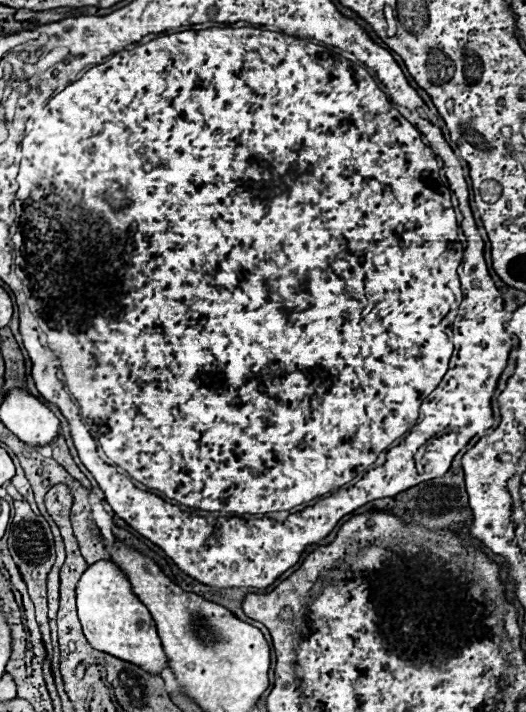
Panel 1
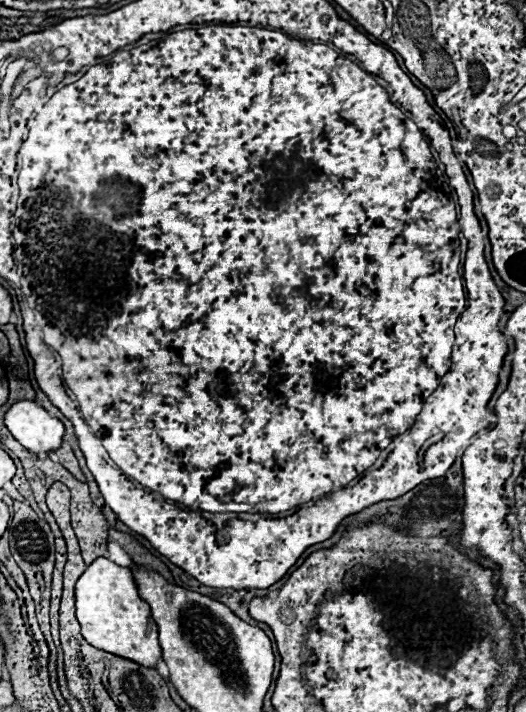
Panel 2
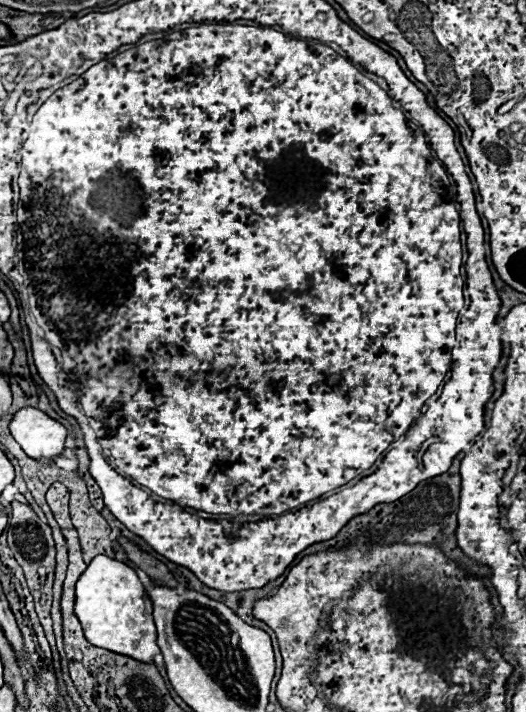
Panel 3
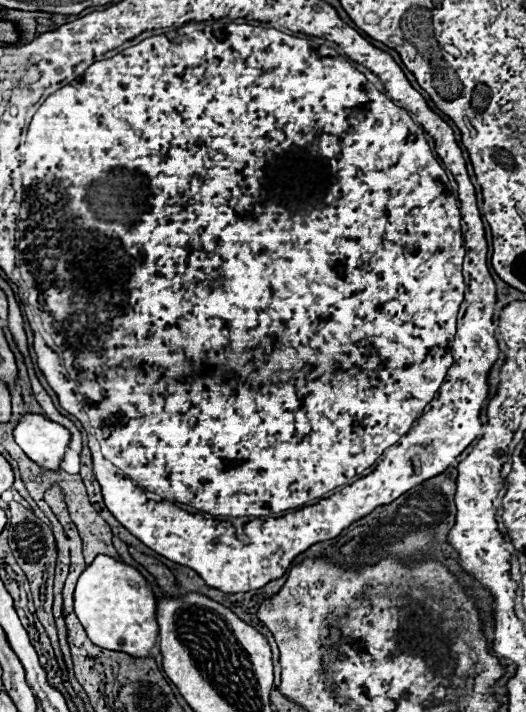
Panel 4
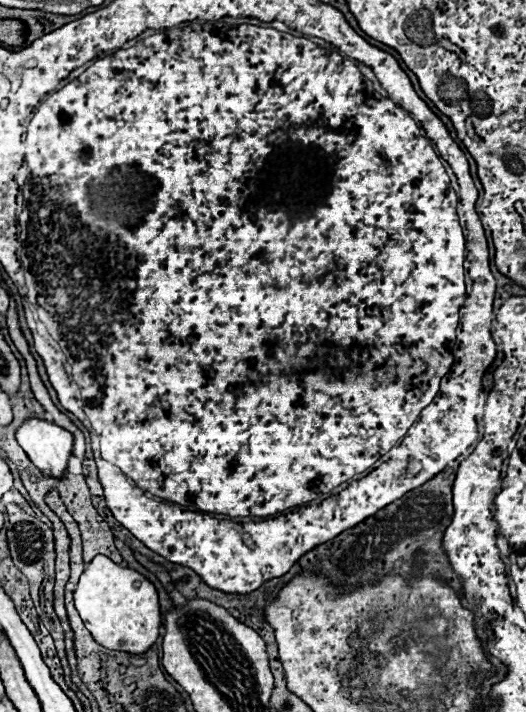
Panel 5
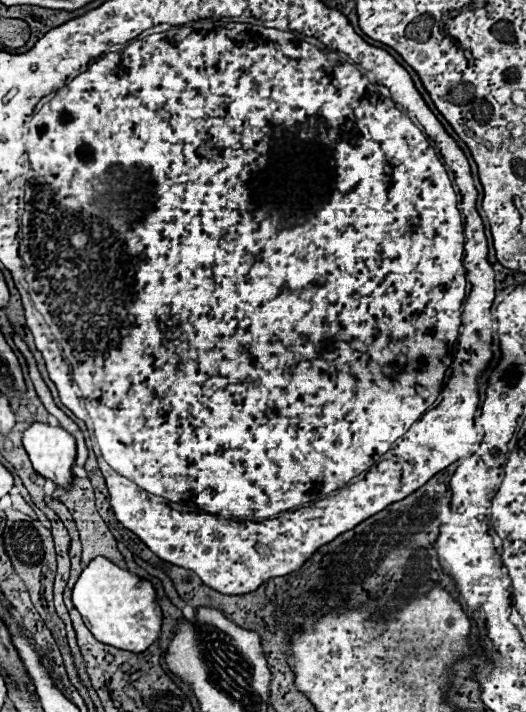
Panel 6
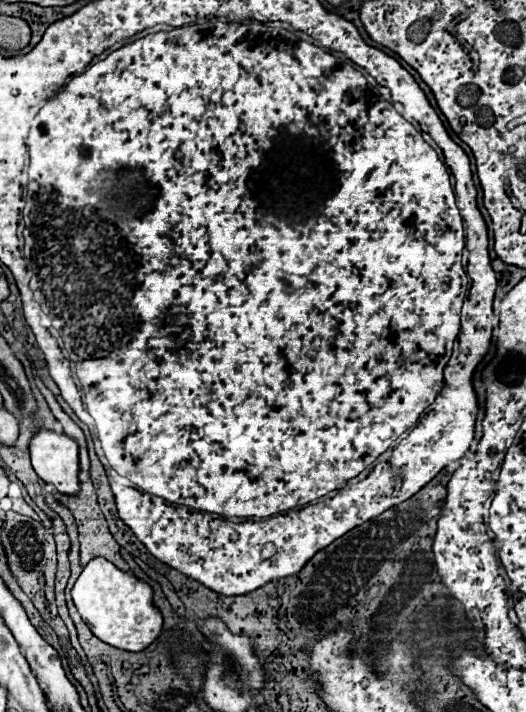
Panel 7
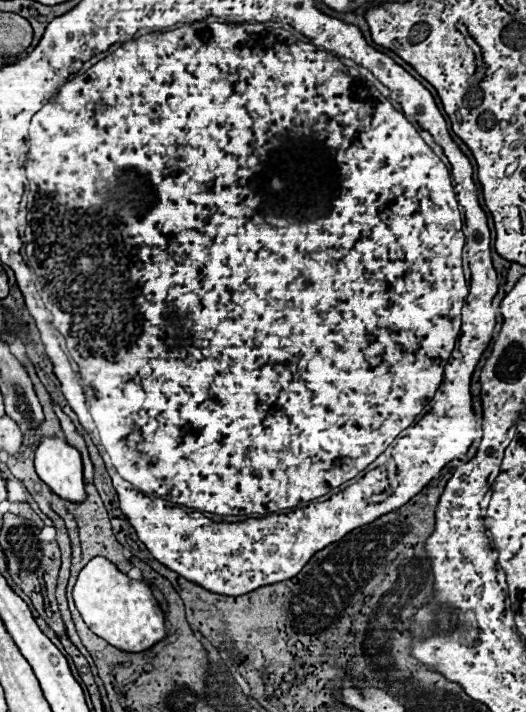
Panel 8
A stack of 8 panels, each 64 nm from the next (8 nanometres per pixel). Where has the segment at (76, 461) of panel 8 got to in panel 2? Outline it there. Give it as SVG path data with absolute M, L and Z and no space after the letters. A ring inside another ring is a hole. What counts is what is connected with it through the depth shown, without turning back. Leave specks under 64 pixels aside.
M32 400L12 404L4 418L12 436L36 456L46 456L62 444L64 424Z

